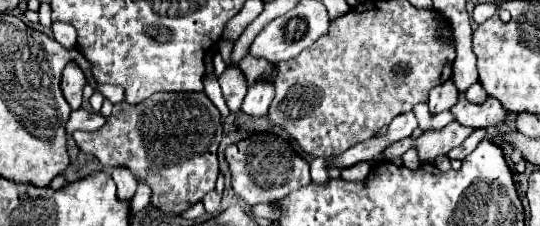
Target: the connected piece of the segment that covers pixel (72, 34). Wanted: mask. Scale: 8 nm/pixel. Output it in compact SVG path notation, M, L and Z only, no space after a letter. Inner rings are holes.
M54 22L52 24L54 39L62 44L65 48L75 48L77 40L77 32L72 25L63 22Z

